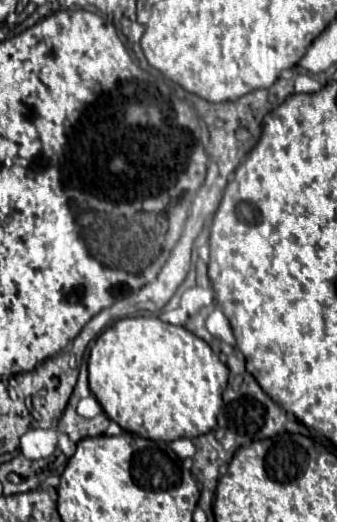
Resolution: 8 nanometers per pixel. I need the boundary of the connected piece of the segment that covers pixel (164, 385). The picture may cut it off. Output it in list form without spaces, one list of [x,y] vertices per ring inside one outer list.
[[[126,317],[110,325],[92,345],[88,357],[90,391],[102,405],[104,413],[124,431],[152,441],[174,441],[180,437],[194,439],[217,425],[223,407],[222,391],[228,381],[228,367],[218,359],[206,341],[184,327],[160,321],[158,317]]]

